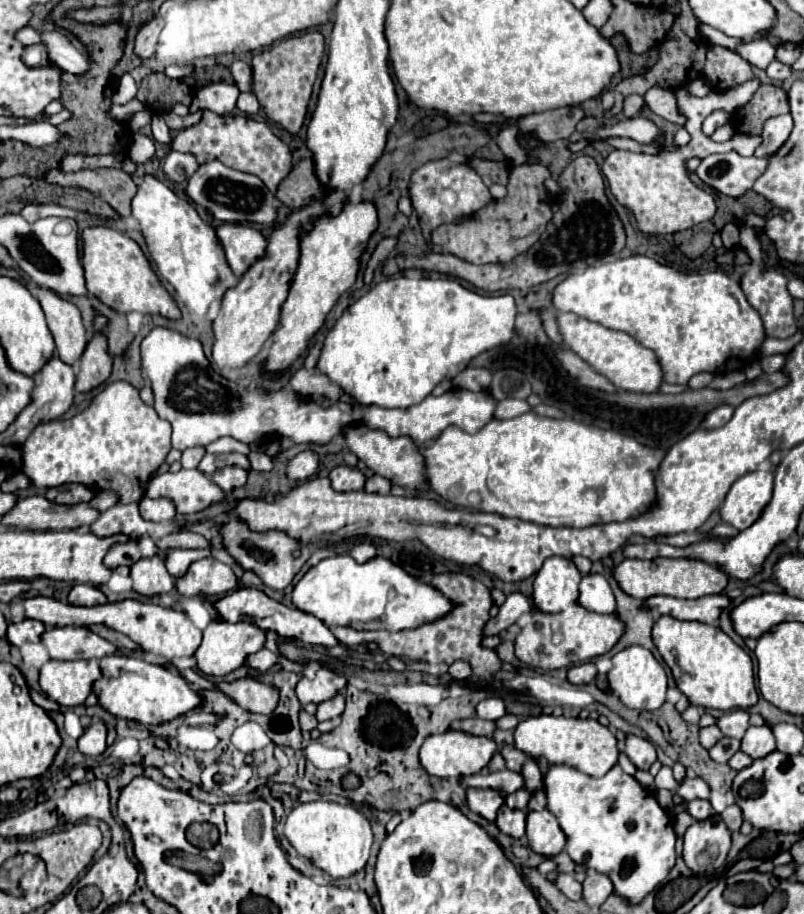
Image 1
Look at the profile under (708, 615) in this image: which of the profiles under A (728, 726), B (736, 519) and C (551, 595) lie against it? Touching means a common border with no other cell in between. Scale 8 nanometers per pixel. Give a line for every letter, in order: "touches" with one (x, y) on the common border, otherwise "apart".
A: apart
B: apart
C: apart

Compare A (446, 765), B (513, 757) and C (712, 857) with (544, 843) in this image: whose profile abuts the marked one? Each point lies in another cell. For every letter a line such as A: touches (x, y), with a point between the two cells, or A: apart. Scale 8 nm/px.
A: apart
B: apart
C: apart

